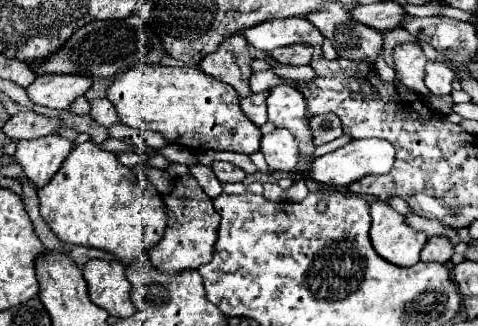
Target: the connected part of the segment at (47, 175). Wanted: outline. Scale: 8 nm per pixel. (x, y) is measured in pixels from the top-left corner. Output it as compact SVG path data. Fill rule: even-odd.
M42 136L36 140L20 140L16 160L36 186L46 186L60 170L60 164L70 154L72 142L62 136Z

